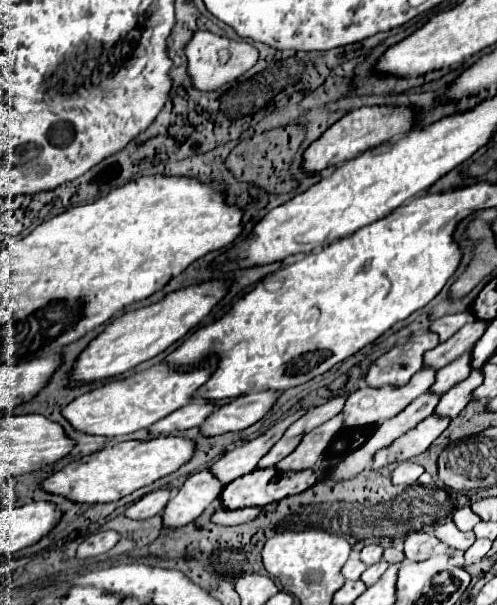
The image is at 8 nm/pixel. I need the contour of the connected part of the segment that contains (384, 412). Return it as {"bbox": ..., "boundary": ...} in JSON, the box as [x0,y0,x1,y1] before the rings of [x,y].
{"bbox":[343,368,435,426],"boundary":[[[423,368],[419,370],[409,384],[399,388],[361,388],[353,392],[343,408],[345,426],[367,426],[379,424],[397,416],[407,404],[411,404],[417,396],[425,394],[431,384],[435,384],[435,370]]]}

